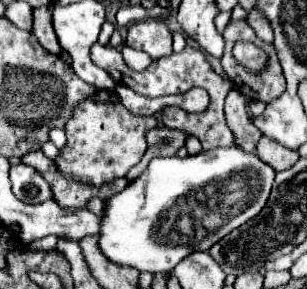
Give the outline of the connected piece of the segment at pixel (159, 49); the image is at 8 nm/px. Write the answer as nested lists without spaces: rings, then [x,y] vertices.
[[[146,19],[130,25],[126,45],[146,51],[152,59],[172,53],[172,31],[162,19]]]

